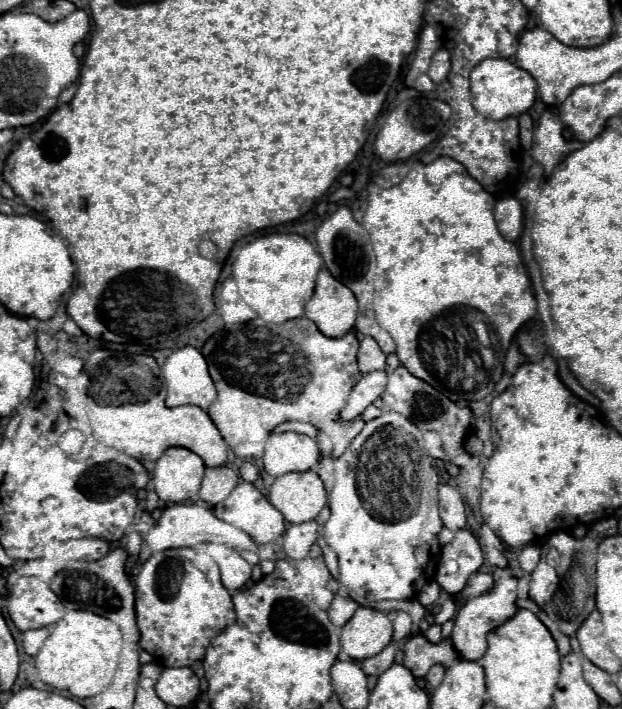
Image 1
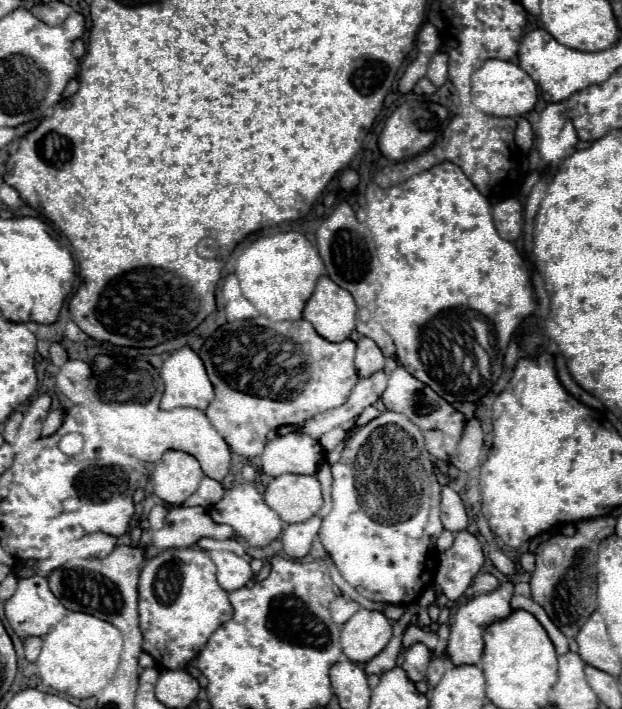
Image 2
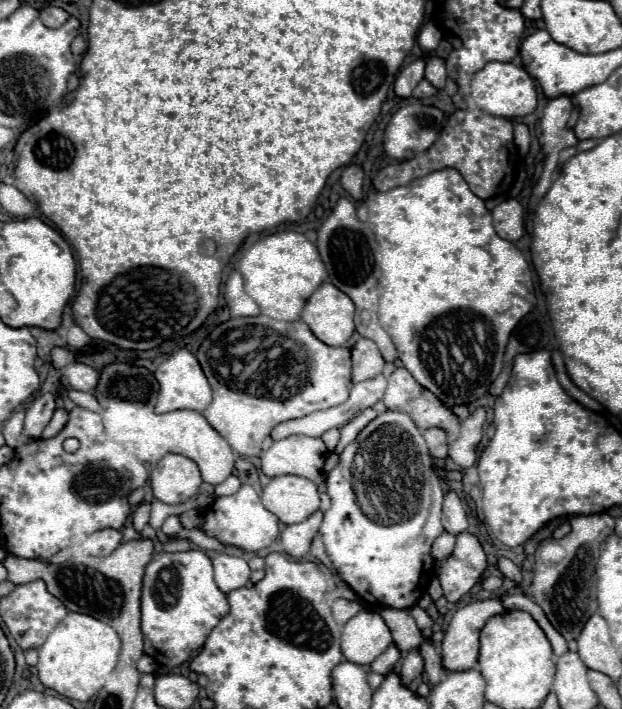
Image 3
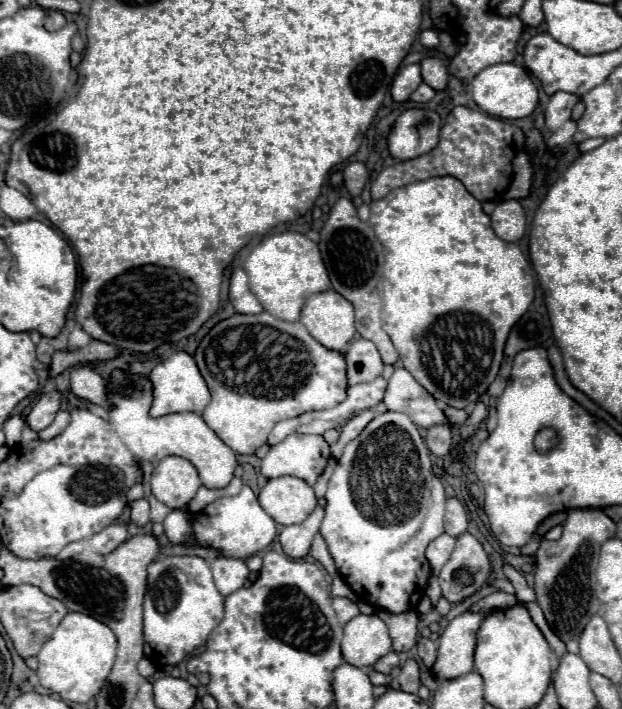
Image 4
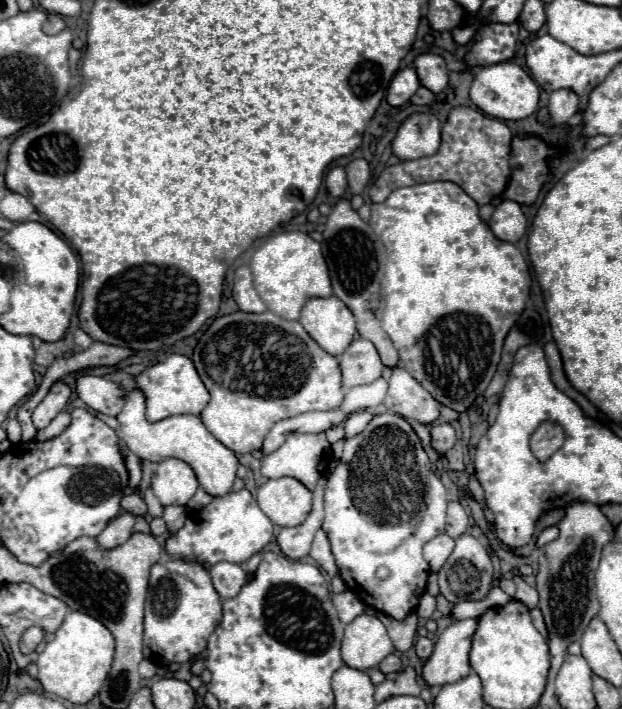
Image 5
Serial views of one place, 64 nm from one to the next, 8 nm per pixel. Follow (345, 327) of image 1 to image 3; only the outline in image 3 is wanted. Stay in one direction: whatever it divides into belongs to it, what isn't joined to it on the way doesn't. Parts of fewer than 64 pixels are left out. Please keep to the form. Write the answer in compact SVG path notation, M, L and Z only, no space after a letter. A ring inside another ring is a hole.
M326 282L308 298L302 320L324 344L344 346L354 334L354 302Z

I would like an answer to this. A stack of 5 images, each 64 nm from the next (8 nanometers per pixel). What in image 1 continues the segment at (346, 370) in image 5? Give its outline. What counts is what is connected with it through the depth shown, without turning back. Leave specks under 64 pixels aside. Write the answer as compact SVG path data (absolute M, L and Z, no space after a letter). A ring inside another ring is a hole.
M360 336L360 348L358 348L358 370L362 374L368 374L372 370L382 370L386 364L386 354L380 350L374 338Z

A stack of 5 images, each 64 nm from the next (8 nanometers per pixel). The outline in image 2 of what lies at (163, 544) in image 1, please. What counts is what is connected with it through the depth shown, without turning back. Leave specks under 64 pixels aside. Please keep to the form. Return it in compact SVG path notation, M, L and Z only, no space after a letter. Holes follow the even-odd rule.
M174 506L168 512L164 528L152 532L152 544L162 550L184 548L196 544L196 540L202 536L228 540L232 538L232 530L226 524L214 524L208 512L200 506L196 508Z

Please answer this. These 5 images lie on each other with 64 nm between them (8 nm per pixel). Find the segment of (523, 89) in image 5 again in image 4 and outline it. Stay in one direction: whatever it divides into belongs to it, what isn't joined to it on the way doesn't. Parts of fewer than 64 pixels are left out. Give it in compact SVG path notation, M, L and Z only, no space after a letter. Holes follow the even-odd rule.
M512 62L492 64L474 76L472 98L476 106L490 116L504 118L504 120L518 120L518 118L530 116L538 106L538 88L526 68L516 66Z

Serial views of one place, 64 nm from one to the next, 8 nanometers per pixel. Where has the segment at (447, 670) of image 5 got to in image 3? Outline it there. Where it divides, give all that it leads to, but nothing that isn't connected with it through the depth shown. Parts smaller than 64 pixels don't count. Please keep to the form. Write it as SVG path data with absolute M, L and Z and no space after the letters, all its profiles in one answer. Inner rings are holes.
M488 598L480 602L472 602L460 608L442 640L442 668L448 672L466 672L476 666L478 660L478 632L486 624L488 618L502 614L504 608L498 598Z

